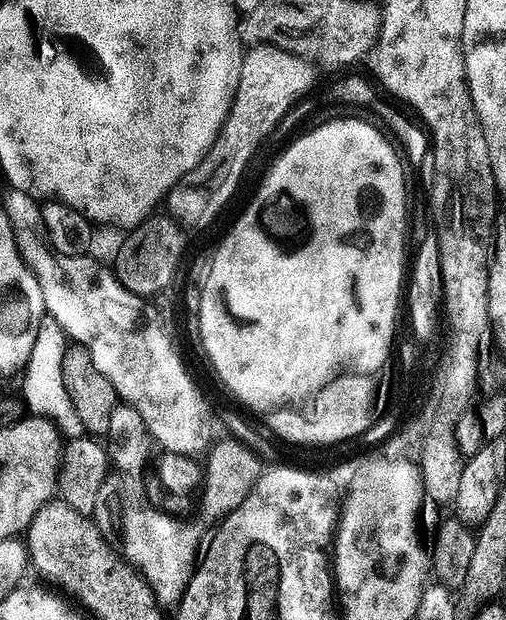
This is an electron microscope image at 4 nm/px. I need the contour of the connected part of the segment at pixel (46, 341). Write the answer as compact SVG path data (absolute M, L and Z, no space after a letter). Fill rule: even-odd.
M47 315L40 318L38 333L34 335L34 351L30 351L30 359L27 361L22 375L24 377L24 401L28 404L27 412L40 417L49 417L55 422L57 428L65 438L85 436L82 427L82 419L78 419L78 411L74 411L74 403L70 403L70 391L66 391L66 383L62 383L62 355L69 347L69 340L65 337L62 327L58 327L55 319Z

